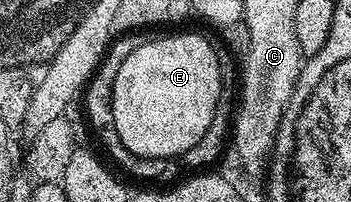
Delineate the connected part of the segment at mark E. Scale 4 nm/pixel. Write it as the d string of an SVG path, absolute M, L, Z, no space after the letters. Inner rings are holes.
M167 34L164 38L155 38L152 42L140 41L137 49L121 64L117 71L117 80L113 80L113 124L121 144L137 156L146 158L178 159L209 128L217 100L223 91L221 68L217 68L217 52L213 42L199 34Z

